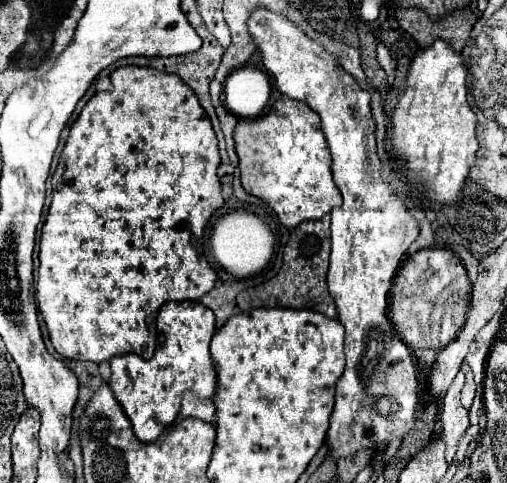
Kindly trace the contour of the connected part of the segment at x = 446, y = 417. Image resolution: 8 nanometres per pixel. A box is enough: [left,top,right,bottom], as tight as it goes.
[440,375,468,463]

